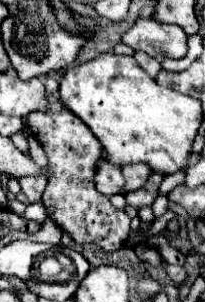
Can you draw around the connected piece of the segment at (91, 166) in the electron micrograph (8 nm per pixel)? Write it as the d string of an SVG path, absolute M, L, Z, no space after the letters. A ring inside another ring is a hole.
M47 93L47 109L29 113L27 125L49 157L49 183L43 193L43 205L49 219L69 233L75 243L95 243L109 253L121 249L129 237L131 219L125 211L113 207L113 203L95 189L95 167L103 157L97 137L91 135L89 127L85 127L77 115L63 107L59 93Z

